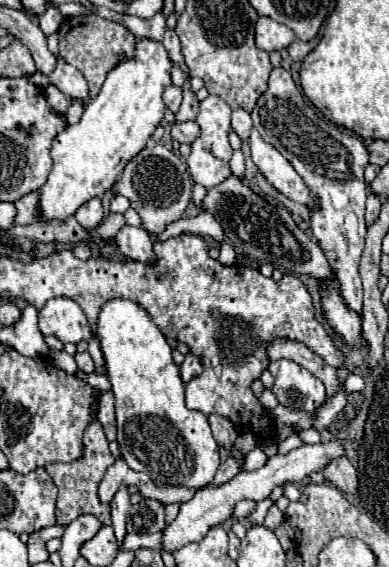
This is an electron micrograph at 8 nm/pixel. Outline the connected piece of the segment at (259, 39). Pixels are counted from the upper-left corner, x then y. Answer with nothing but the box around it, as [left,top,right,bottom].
[255,16,295,52]

